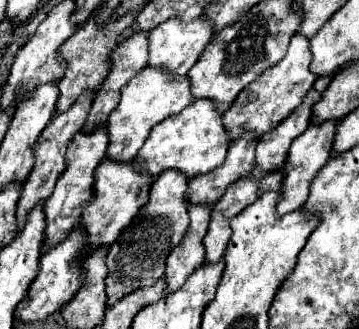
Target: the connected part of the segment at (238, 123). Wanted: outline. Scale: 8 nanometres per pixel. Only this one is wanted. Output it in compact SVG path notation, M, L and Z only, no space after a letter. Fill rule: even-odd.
M302 34L294 36L294 40L290 40L288 52L282 58L282 62L278 62L274 68L268 68L266 72L262 72L262 76L258 76L258 80L254 80L254 84L250 84L250 88L244 88L238 94L238 98L232 102L232 106L226 110L224 126L230 134L230 140L236 140L238 132L244 132L244 130L254 130L258 136L262 136L268 132L268 128L274 128L274 124L278 124L278 120L284 120L284 116L288 116L298 104L302 104L306 92L314 86L314 82L318 78L310 70L310 62L312 62L310 38L306 38Z

